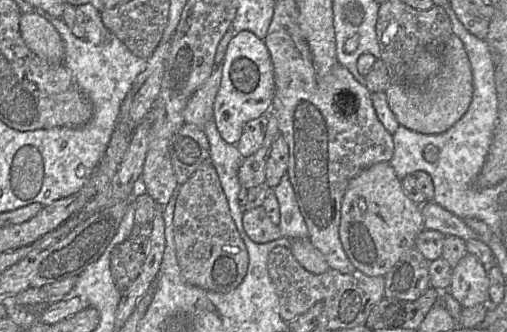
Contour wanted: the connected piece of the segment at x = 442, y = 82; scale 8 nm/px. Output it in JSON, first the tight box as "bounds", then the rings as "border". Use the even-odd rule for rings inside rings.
{"bounds":[385,34,472,134],"border":[[[455,34],[449,36],[441,70],[425,88],[392,82],[385,93],[389,108],[400,125],[422,134],[447,131],[463,116],[472,100],[472,72],[462,41]]]}

